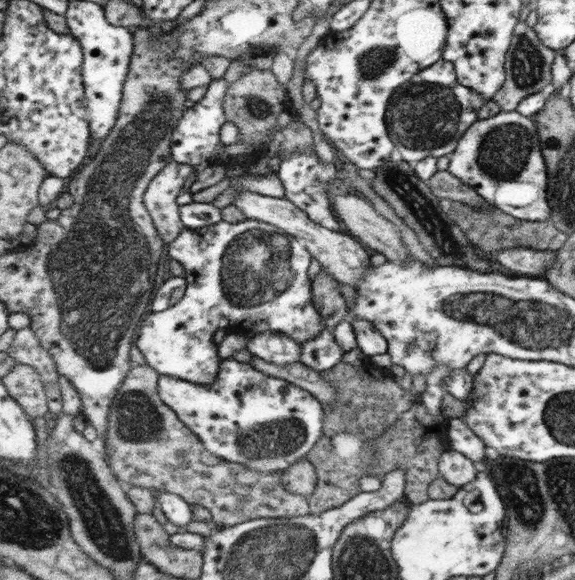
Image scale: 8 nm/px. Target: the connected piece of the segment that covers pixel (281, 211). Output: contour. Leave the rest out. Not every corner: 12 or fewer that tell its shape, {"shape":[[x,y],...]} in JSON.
{"shape":[[253,191],[232,205],[245,219],[299,237],[338,282],[371,267],[359,240],[315,223],[287,198]]}

